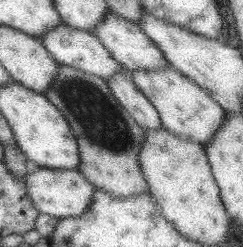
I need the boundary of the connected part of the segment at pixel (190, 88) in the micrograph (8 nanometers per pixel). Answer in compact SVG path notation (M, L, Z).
M169 64L165 69L133 70L132 79L157 108L162 127L175 133L177 137L205 146L225 121L225 110L211 97L209 91L199 87L195 81L191 81Z

